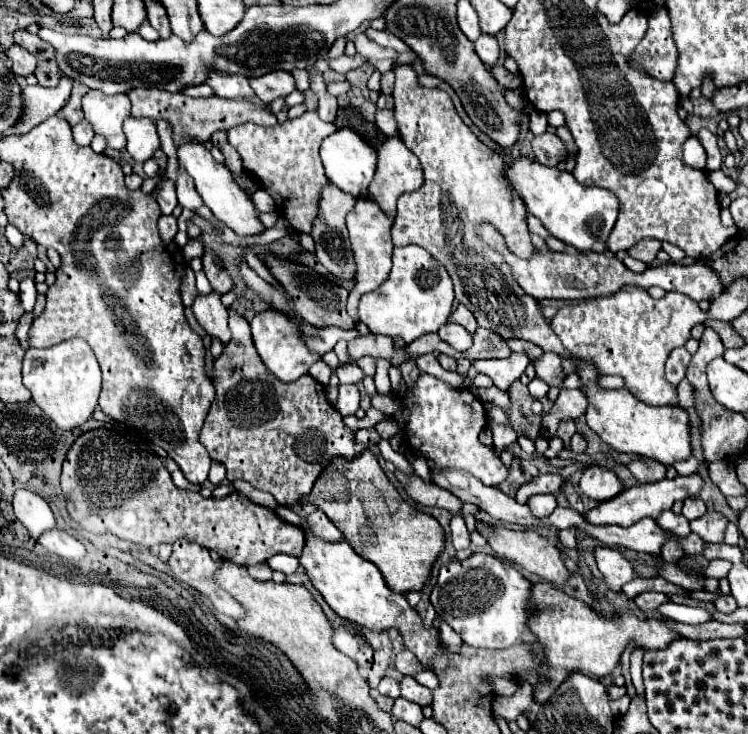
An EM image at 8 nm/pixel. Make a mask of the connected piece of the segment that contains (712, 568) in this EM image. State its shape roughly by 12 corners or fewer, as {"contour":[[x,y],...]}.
{"contour":[[723,559],[712,560],[705,577],[719,580],[727,577],[732,563]]}

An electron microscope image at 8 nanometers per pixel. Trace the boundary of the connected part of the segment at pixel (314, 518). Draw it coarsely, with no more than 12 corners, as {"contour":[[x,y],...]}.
{"contour":[[320,509],[306,517],[308,529],[326,541],[342,533]]}

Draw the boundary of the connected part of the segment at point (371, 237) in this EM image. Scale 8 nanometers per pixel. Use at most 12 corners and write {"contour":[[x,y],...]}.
{"contour":[[372,199],[346,217],[358,265],[348,315],[388,277],[392,219]]}

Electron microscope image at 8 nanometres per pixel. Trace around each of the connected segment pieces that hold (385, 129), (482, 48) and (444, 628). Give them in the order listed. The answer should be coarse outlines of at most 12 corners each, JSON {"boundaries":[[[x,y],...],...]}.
{"boundaries":[[[378,111],[376,125],[386,137],[398,135],[394,111]],[[492,35],[474,41],[484,65],[494,67],[498,61],[498,43]],[[440,621],[442,645],[450,653],[460,653],[462,639]]]}

